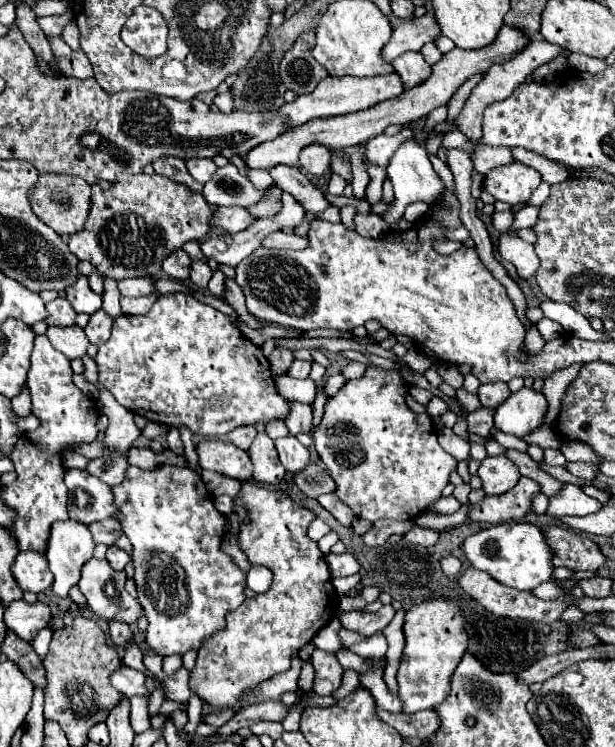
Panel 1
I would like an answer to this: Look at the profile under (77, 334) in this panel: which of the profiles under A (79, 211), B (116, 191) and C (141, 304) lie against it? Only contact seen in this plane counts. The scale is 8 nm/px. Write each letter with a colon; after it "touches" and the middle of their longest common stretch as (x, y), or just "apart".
A: apart
B: apart
C: apart

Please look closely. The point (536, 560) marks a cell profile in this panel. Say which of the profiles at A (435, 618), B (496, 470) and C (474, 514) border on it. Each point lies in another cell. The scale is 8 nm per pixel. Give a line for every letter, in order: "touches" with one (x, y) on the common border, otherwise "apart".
A: apart
B: apart
C: touches (503, 522)

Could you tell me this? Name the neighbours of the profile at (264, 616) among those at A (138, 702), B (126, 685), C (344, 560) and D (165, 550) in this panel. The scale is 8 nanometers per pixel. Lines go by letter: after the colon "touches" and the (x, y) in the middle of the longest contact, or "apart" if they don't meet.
A: apart
B: apart
C: touches (328, 567)
D: touches (224, 626)

